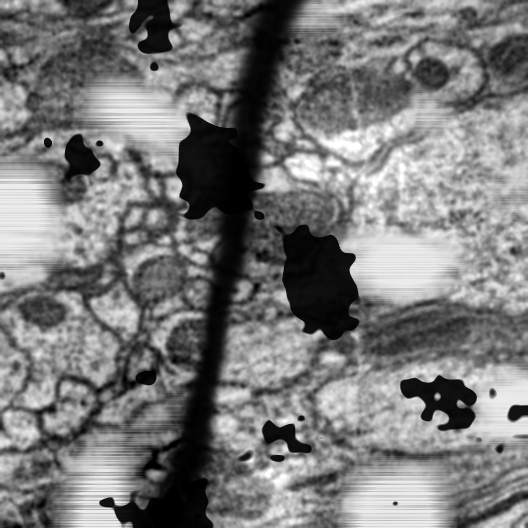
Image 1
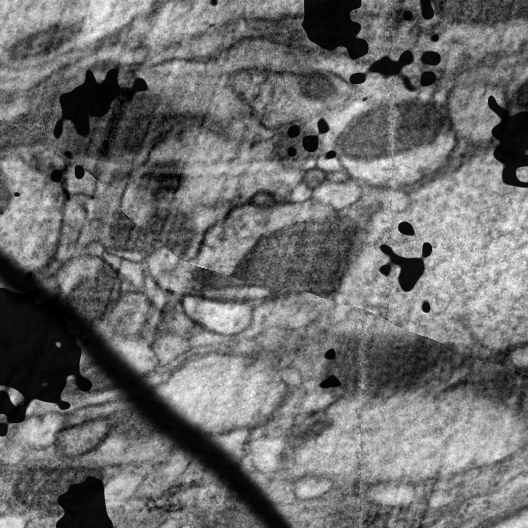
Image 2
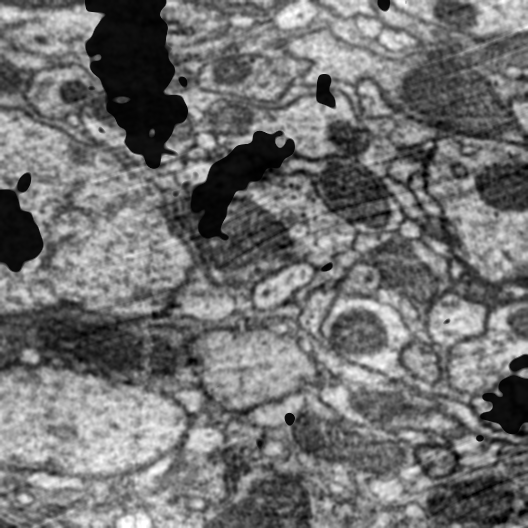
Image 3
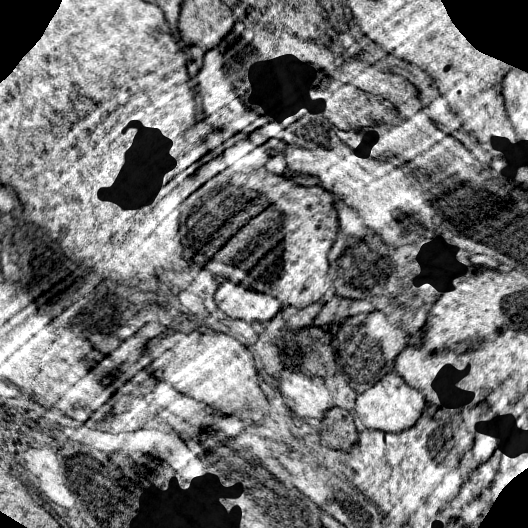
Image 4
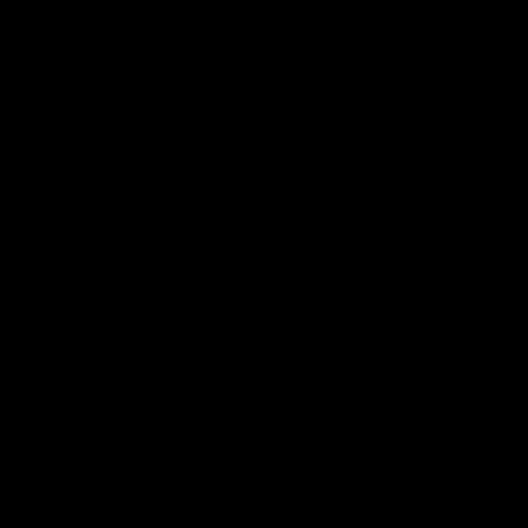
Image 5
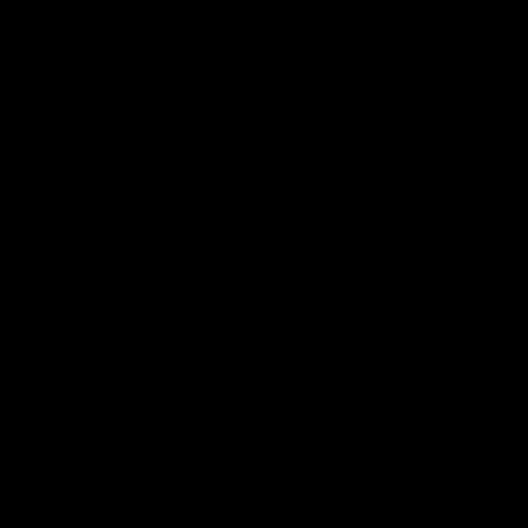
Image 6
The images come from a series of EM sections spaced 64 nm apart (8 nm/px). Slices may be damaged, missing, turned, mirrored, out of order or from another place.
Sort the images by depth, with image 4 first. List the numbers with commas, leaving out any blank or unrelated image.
4, 2, 3, 1

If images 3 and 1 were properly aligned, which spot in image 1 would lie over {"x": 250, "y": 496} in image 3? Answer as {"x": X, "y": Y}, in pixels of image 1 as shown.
{"x": 237, "y": 475}

